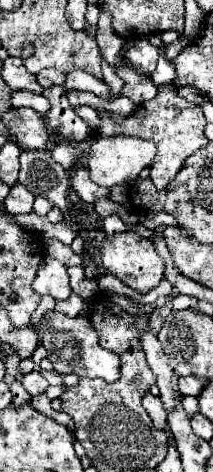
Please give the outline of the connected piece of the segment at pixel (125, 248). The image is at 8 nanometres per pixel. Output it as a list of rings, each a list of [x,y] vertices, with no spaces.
[[[133,230],[105,238],[103,248],[101,248],[101,266],[105,268],[105,272],[117,276],[123,284],[127,284],[129,288],[135,288],[139,292],[149,292],[151,288],[155,288],[161,282],[163,270],[165,270],[165,264],[163,264],[161,256],[155,252],[153,242],[147,238],[141,238]]]

